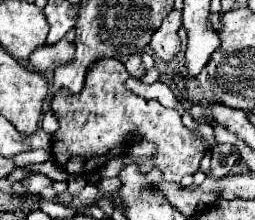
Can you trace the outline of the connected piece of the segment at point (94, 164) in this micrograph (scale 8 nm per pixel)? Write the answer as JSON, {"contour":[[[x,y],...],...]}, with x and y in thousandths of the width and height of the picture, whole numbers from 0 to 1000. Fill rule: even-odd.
{"contour":[[[408,259],[408,268],[376,277],[376,295],[361,295],[361,314],[345,314],[345,350],[337,350],[329,405],[314,423],[282,423],[282,441],[267,441],[267,423],[251,423],[251,405],[235,405],[235,423],[204,450],[204,495],[235,532],[235,586],[204,614],[204,705],[212,705],[220,741],[235,759],[251,759],[267,786],[306,786],[306,795],[384,777],[439,714],[463,714],[494,686],[494,668],[518,650],[510,641],[518,605],[549,605],[565,632],[620,650],[620,686],[604,705],[604,750],[643,786],[643,823],[706,823],[729,795],[761,795],[784,768],[784,723],[808,695],[808,641],[714,568],[706,514],[690,495],[651,495],[612,450],[565,450],[565,441],[502,414],[486,386],[494,359],[502,359],[502,323],[494,323],[486,286],[471,286],[447,259]]]}

